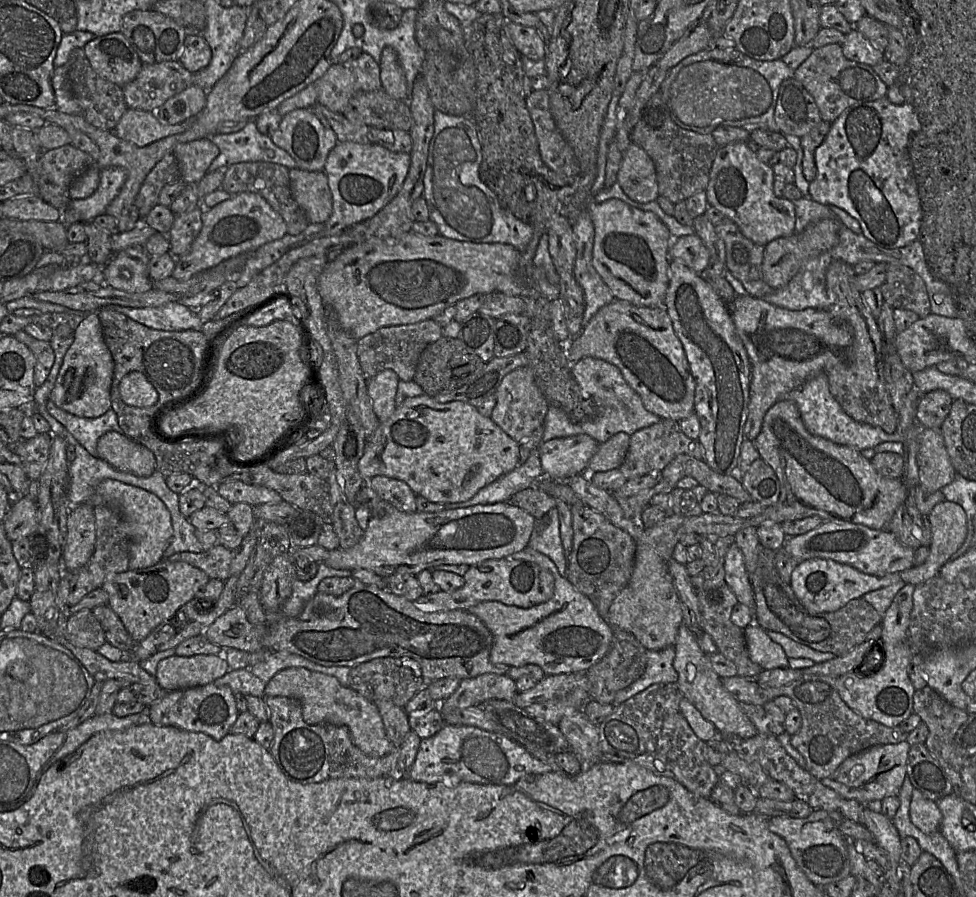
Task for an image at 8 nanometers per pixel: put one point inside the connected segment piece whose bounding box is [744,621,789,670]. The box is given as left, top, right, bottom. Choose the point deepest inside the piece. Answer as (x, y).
(762, 650)

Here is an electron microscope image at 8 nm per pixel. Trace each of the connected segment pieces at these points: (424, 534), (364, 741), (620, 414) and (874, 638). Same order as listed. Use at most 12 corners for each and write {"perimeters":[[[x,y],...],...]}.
{"perimeters":[[[381,500],[327,566],[383,578],[506,558],[536,521],[509,500],[405,513]],[[276,673],[265,696],[294,698],[310,725],[348,728],[370,757],[388,755],[377,706],[331,675]],[[583,357],[571,372],[597,406],[573,423],[549,405],[543,442],[586,434],[601,444],[660,421],[615,365]],[[882,623],[846,654],[803,668],[802,675],[839,678],[879,649]]]}

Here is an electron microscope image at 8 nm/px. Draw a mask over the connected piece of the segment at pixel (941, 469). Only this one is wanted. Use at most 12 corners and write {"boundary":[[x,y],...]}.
{"boundary":[[923,428],[919,487],[941,490],[955,478],[941,428]]}

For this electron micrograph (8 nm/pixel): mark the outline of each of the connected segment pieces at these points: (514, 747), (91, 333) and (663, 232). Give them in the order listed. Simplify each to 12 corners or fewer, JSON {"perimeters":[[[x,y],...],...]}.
{"perimeters":[[[445,724],[408,771],[509,786],[551,769],[502,733]],[[95,311],[74,332],[50,400],[82,418],[111,408],[114,361]],[[590,201],[592,265],[614,300],[663,307],[666,225]]]}

